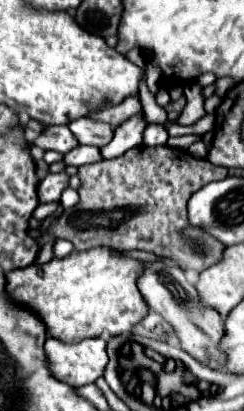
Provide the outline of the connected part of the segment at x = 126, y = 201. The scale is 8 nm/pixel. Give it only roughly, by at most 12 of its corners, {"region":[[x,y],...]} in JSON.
{"region":[[136,146],[82,166],[50,228],[204,272],[226,246],[186,202],[226,168]]}

